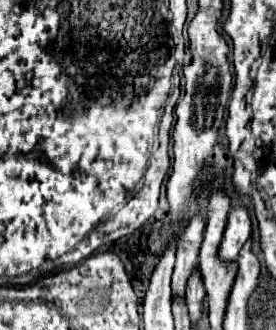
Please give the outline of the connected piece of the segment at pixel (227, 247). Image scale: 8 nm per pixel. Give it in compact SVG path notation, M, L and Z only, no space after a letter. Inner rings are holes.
M236 201L228 213L228 225L220 243L220 259L222 261L236 261L242 245L250 237L250 215L242 201Z

